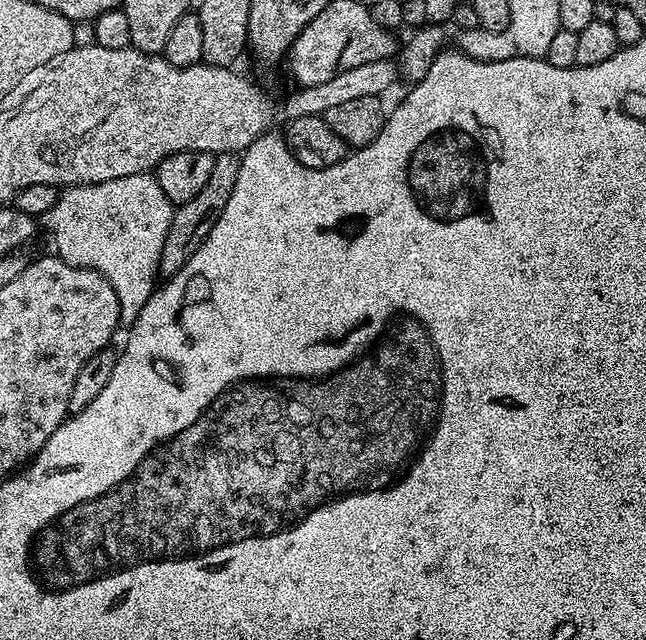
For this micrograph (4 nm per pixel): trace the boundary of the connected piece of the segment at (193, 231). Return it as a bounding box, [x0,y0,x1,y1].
[160,152,240,278]

